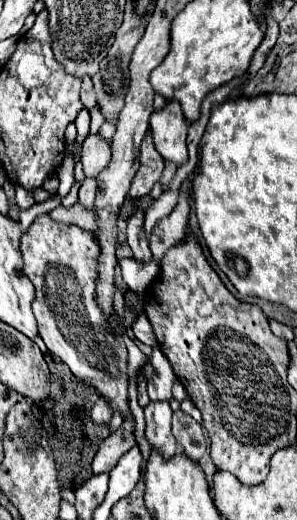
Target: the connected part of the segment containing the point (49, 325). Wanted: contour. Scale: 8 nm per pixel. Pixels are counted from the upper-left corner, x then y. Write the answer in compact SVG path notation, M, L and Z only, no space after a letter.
M39 215L33 225L21 237L23 271L35 285L33 313L39 323L39 335L47 349L57 355L71 373L85 381L107 401L111 413L121 413L123 421L131 417L129 409L129 373L127 373L127 347L123 341L123 329L129 329L137 315L143 311L143 295L137 295L137 305L123 305L123 315L113 313L113 335L105 329L105 317L101 317L97 303L93 301L93 289L97 285L97 243L89 231L77 225L55 223L49 215Z

